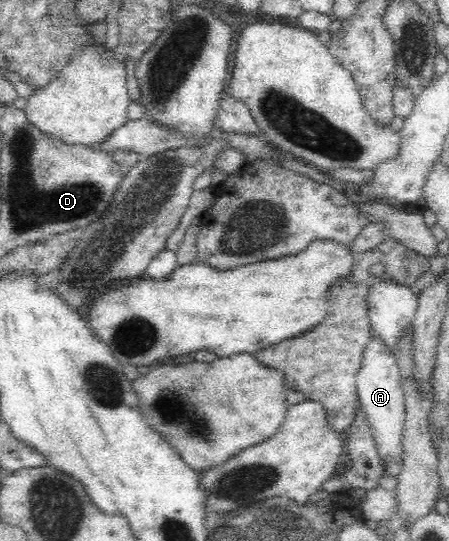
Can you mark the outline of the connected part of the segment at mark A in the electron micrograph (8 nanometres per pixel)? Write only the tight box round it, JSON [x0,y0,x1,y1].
[356,335,406,463]

